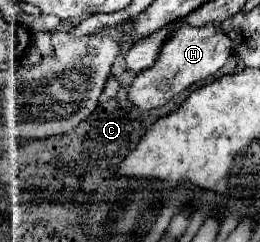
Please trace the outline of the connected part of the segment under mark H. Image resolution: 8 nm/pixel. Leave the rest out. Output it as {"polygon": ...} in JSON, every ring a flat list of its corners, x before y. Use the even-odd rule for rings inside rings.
{"polygon":[[180,25,170,37,166,37,166,45,162,45,158,61,150,69,144,69,136,75,134,83,128,89,128,99,142,111,162,107,192,83,204,81,206,77,214,75,230,55,232,41,230,37,226,37,226,33,222,33,220,25,202,25,202,29,194,25]]}

